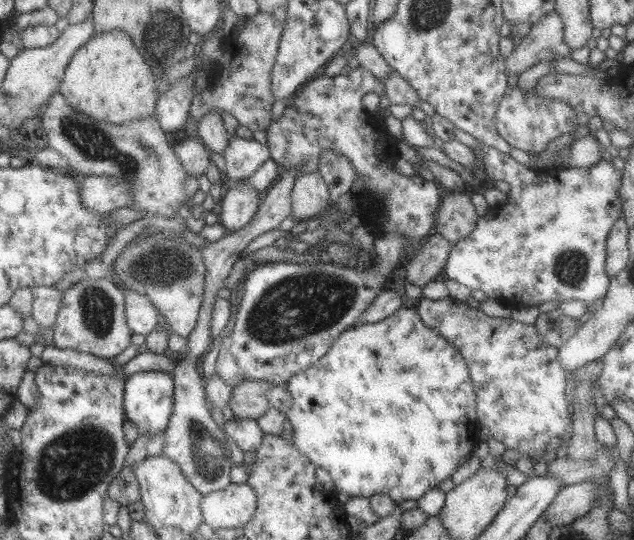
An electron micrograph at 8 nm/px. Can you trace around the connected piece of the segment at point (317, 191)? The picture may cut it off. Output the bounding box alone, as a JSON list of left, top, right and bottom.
[291,171,331,222]

